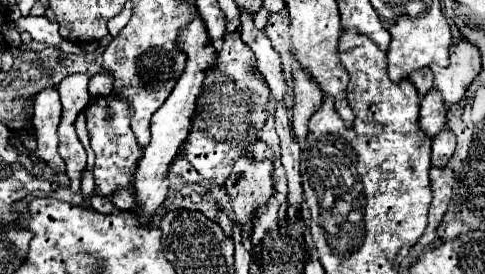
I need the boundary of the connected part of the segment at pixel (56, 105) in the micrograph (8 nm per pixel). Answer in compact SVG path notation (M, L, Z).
M45 89L35 97L33 127L37 135L37 157L47 161L55 171L63 173L65 163L57 153L57 125L61 121L61 101L57 89Z

